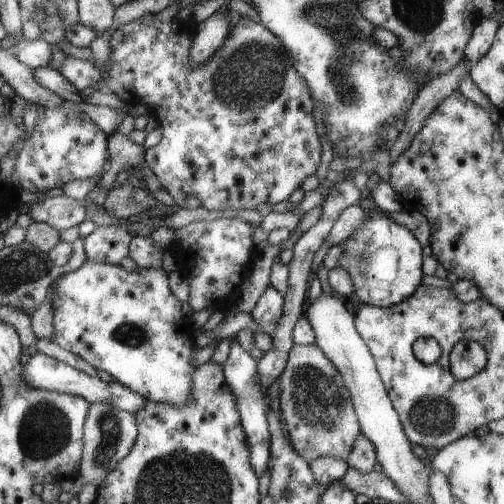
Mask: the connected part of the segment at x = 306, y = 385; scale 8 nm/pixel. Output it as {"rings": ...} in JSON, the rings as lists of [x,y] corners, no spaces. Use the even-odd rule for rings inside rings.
{"rings":[[[294,345],[288,353],[288,358],[277,379],[279,383],[279,408],[281,418],[287,426],[287,436],[290,446],[304,461],[311,461],[318,457],[332,457],[345,461],[354,447],[354,441],[362,433],[358,417],[354,414],[353,402],[342,382],[342,376],[329,358],[322,353],[317,345]]]}

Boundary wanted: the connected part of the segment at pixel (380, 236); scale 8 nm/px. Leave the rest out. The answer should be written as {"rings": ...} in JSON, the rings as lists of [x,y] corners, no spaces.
{"rings":[[[362,210],[365,222],[355,232],[339,242],[342,257],[338,267],[347,272],[353,292],[351,295],[364,305],[391,307],[414,295],[421,285],[421,246],[414,234],[381,210]]]}

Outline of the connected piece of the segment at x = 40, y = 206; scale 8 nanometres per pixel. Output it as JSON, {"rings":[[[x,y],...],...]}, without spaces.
{"rings":[[[61,194],[33,203],[27,214],[34,222],[47,224],[60,232],[79,226],[86,216],[84,204]]]}

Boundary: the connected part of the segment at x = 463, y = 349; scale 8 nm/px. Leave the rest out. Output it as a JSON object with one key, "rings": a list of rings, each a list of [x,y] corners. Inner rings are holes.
{"rings":[[[470,339],[459,340],[450,352],[450,372],[459,380],[470,378],[486,367],[486,350]]]}

